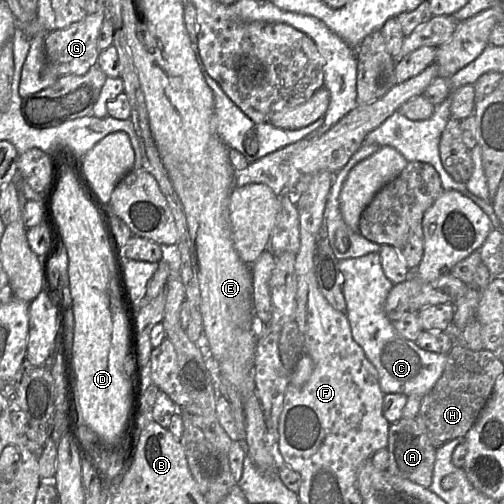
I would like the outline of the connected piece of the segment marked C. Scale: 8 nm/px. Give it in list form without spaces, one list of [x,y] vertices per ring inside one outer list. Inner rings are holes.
[[[379,252],[339,260],[339,269],[343,275],[346,316],[352,337],[376,368],[382,392],[401,393],[406,396],[416,393],[424,396],[441,377],[447,354],[423,350],[414,341],[404,339],[396,332],[383,310],[393,283],[383,272]]]

